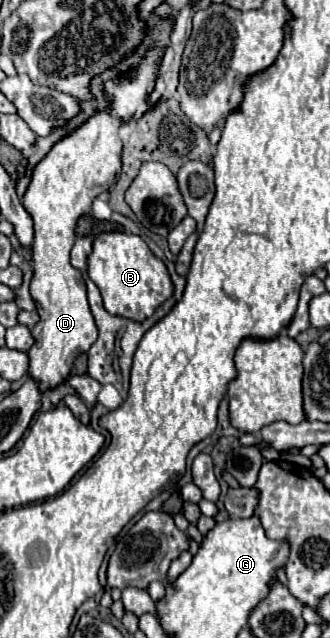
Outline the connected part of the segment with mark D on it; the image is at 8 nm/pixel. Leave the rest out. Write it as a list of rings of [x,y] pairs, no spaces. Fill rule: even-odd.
[[[149,52],[147,60],[123,80],[107,82],[105,90],[113,98],[111,112],[101,112],[89,118],[77,132],[57,142],[51,152],[35,166],[31,184],[23,196],[23,206],[35,222],[33,240],[33,280],[31,296],[37,304],[39,322],[31,328],[35,344],[29,354],[29,376],[37,382],[39,390],[51,390],[63,384],[77,356],[91,348],[97,338],[97,326],[87,302],[87,288],[81,272],[71,264],[69,252],[75,242],[75,226],[79,216],[91,212],[93,200],[109,190],[121,170],[121,140],[119,128],[133,118],[137,108],[147,104],[147,86],[155,80],[155,64],[159,54]]]

